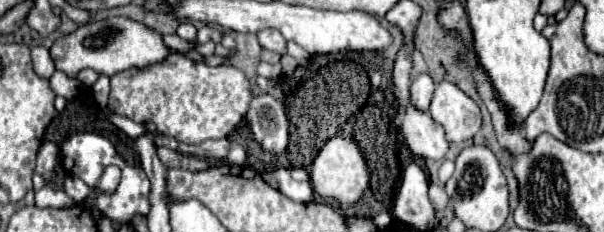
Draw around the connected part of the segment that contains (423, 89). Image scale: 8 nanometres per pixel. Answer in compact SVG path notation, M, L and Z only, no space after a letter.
M422 73L418 75L414 81L412 81L412 87L410 87L410 99L412 99L412 105L416 109L422 109L424 113L428 111L428 105L432 101L432 93L434 93L434 81L430 79L430 75Z

